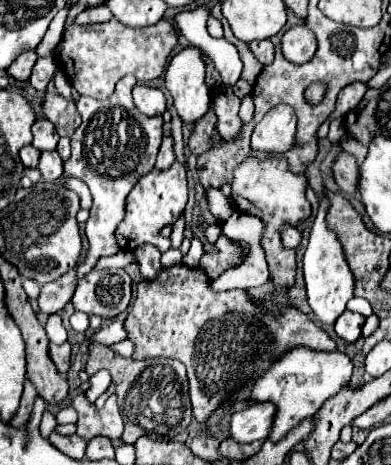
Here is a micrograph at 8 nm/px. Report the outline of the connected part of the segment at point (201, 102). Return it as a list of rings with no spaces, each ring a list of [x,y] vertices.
[[[195,47],[171,57],[165,71],[165,87],[175,99],[183,123],[195,123],[209,111],[209,89],[205,85],[205,63]]]

